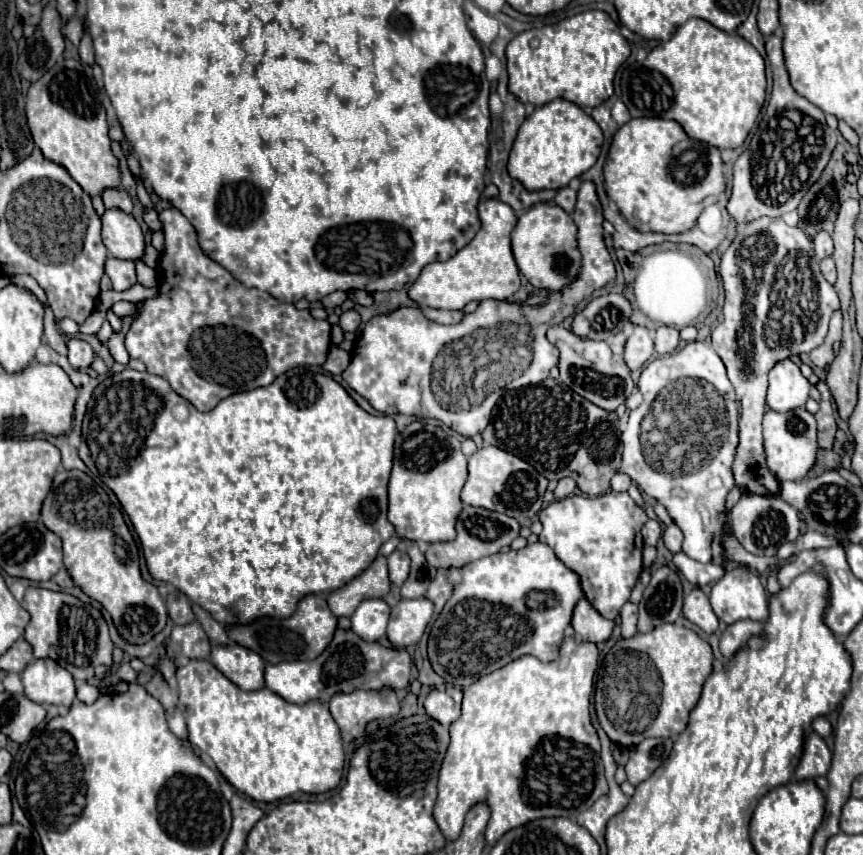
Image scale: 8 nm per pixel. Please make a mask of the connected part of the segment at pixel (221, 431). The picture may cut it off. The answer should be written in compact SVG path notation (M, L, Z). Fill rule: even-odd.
M125 368L123 372L105 378L93 390L93 396L87 404L87 414L83 418L83 440L79 446L79 458L89 470L97 470L99 478L119 498L125 514L129 516L141 540L143 556L153 580L161 580L175 586L193 604L207 610L219 624L239 626L263 616L289 618L303 596L327 596L333 590L351 582L375 560L381 544L395 534L395 528L387 520L387 482L393 466L396 436L397 428L393 418L367 414L351 400L351 396L341 384L337 384L325 374L313 374L307 368L293 368L281 374L281 378L277 378L265 388L233 394L221 400L211 412L195 410L191 402L173 392L171 384L165 378Z

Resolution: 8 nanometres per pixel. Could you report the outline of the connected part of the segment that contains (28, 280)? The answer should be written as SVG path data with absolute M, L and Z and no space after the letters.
M18 274L10 277L13 284L30 290L37 299L44 305L47 303L47 296L44 290L37 284L36 280L26 274Z

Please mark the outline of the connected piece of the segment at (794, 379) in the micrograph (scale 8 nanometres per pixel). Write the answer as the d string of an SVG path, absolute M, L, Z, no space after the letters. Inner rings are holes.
M791 360L777 362L777 366L769 372L769 390L767 390L767 406L775 412L789 412L805 406L809 400L811 384L799 372L799 366Z

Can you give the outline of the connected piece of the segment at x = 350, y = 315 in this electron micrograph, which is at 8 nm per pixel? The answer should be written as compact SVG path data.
M347 310L347 312L341 314L341 322L339 322L339 326L343 328L343 332L355 332L355 330L359 328L359 322L361 322L359 314L357 314L355 310Z

